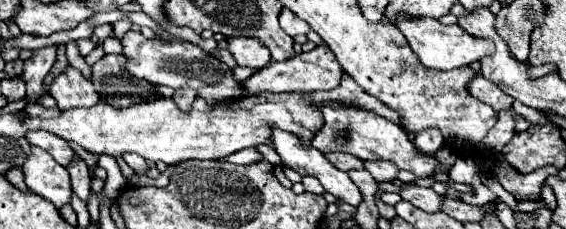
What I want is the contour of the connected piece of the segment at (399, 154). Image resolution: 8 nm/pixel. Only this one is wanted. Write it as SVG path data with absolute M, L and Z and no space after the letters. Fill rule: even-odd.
M324 107L322 115L326 119L326 125L314 137L314 147L322 153L346 151L346 153L350 153L350 155L354 155L362 161L392 161L400 169L412 171L416 177L434 177L436 169L440 167L440 163L436 161L434 155L420 153L414 147L414 143L408 139L408 133L402 127L398 127L396 123L392 123L384 117L374 115L368 109L354 109L354 107L350 107L350 109L332 109L332 107ZM338 133L346 133L346 137L348 137L346 145L342 145L342 147L338 143L334 143Z

